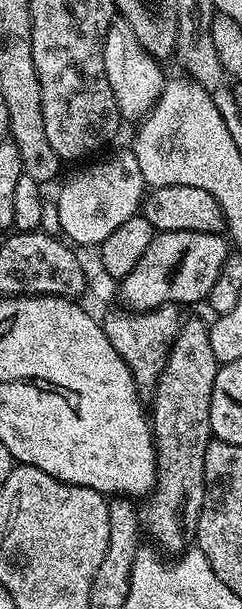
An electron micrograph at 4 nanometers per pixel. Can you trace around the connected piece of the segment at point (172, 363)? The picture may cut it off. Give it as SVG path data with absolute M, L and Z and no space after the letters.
M185 317L181 321L180 331L168 349L168 359L160 378L151 391L153 394L152 406L150 402L150 421L152 441L156 444L156 487L147 495L148 511L143 511L142 518L146 523L147 537L149 534L153 538L151 541L164 552L183 552L193 545L198 516L202 512L206 497L206 448L214 441L210 424L210 396L214 392L214 376L218 369L214 348L210 348L208 327L209 323L200 318Z

